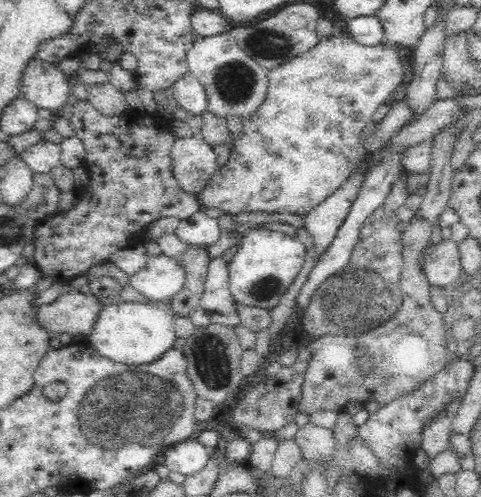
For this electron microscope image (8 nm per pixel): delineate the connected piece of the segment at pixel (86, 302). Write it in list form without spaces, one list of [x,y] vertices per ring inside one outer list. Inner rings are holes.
[[[72,290],[61,294],[49,304],[36,310],[36,321],[40,327],[53,335],[68,332],[72,335],[88,335],[92,332],[104,304],[92,293]]]

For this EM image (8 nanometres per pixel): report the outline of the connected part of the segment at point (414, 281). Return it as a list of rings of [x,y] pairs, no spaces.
[[[417,212],[414,218],[408,222],[408,227],[403,231],[401,239],[403,250],[403,269],[400,288],[402,291],[402,304],[398,312],[394,313],[392,320],[387,320],[376,328],[364,331],[361,335],[333,335],[327,334],[315,338],[308,344],[310,349],[310,362],[304,374],[300,411],[306,414],[314,414],[319,410],[331,410],[339,413],[350,400],[358,400],[362,403],[376,401],[384,406],[391,400],[410,395],[424,384],[431,376],[447,366],[446,356],[449,355],[445,343],[445,326],[441,314],[434,308],[430,298],[430,283],[424,271],[420,269],[420,260],[423,251],[429,248],[431,241],[432,224],[426,222]]]

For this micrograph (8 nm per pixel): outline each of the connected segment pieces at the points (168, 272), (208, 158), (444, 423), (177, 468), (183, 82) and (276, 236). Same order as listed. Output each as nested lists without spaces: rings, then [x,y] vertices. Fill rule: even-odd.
[[[164,254],[152,256],[146,266],[128,275],[128,286],[142,293],[149,302],[170,300],[186,282],[186,269],[182,269],[179,258],[169,258]]]
[[[199,135],[177,138],[171,157],[173,174],[180,187],[188,193],[196,193],[196,196],[206,188],[218,168],[213,147]]]
[[[452,400],[448,404],[448,408],[444,410],[442,416],[438,416],[436,420],[432,420],[430,424],[424,426],[422,430],[421,447],[434,458],[436,454],[449,448],[450,435],[452,430],[452,419],[457,413],[460,406],[460,400]]]
[[[186,439],[173,444],[165,452],[164,465],[170,472],[191,475],[206,466],[210,460],[210,449],[198,442],[198,439]]]
[[[186,73],[173,84],[174,100],[182,110],[191,116],[207,112],[206,91],[196,77]]]
[[[254,228],[243,236],[238,252],[231,262],[228,262],[230,297],[233,302],[257,306],[269,310],[280,302],[283,294],[286,294],[288,286],[294,282],[298,272],[302,270],[306,260],[306,250],[298,238],[266,228]]]

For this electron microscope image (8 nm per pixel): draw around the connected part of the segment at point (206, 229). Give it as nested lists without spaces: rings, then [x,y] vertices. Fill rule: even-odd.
[[[203,209],[180,220],[175,233],[188,247],[202,246],[209,248],[218,240],[221,230],[219,220],[206,215]]]

